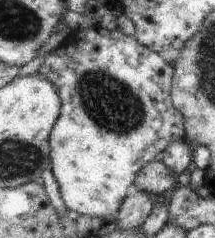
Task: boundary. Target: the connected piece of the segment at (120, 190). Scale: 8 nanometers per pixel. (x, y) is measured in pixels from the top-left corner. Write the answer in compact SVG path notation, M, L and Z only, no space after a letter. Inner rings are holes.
M98 25L92 26L85 30L71 31L65 41L50 52L44 64L39 68L38 74L46 76L61 94L62 112L58 118L55 127L50 136L52 172L57 184L61 198L65 206L70 209L73 214L86 214L92 218L104 218L112 220L120 210L126 197L133 191L135 181L138 174L144 169L144 166L149 165L152 161L158 158L158 154L166 152L166 149L174 140L182 140L185 138L185 118L178 112L178 108L174 106L172 99L173 78L175 75L175 66L162 58L158 51L150 50L150 47L144 46L134 35L124 34L117 27L107 30Z

